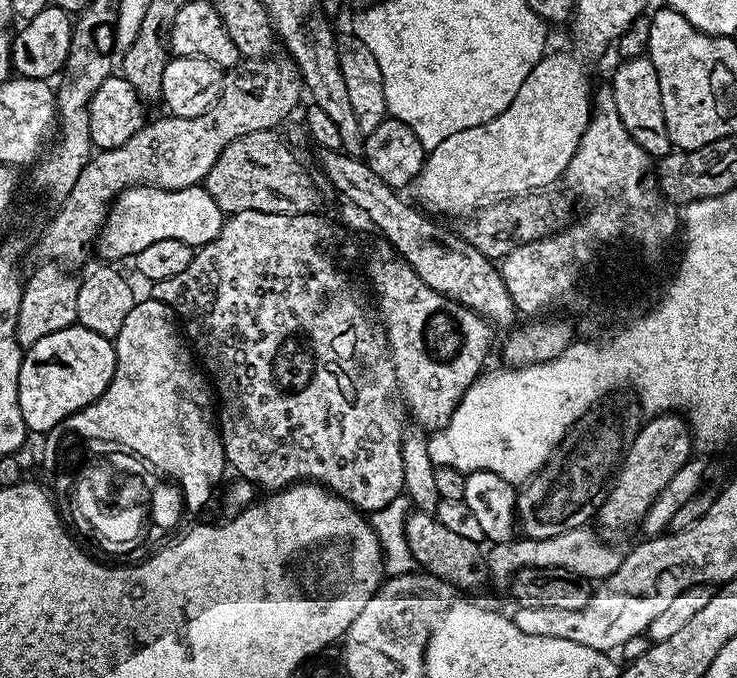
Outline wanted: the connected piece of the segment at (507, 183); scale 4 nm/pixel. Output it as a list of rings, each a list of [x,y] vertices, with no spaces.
[[[556,52],[553,56],[552,53],[546,54],[536,63],[534,70],[530,70],[526,82],[522,82],[518,94],[514,94],[514,102],[510,102],[508,109],[502,114],[498,114],[498,118],[490,118],[490,122],[486,122],[482,126],[470,126],[470,130],[458,130],[458,134],[450,134],[450,138],[446,138],[446,142],[438,142],[438,146],[427,153],[424,166],[419,169],[417,175],[420,177],[416,180],[416,196],[425,205],[420,204],[432,214],[441,212],[444,216],[468,218],[489,202],[507,200],[514,196],[527,196],[529,192],[539,192],[547,189],[547,184],[552,184],[555,180],[559,181],[563,177],[564,171],[570,166],[570,158],[574,158],[574,154],[578,150],[578,144],[582,142],[582,136],[586,134],[586,128],[592,117],[593,103],[594,84],[588,81],[587,66],[572,52]]]

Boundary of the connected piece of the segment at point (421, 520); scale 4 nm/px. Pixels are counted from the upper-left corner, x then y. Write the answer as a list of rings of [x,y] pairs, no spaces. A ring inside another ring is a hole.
[[[413,511],[405,522],[405,534],[417,565],[427,575],[436,577],[445,585],[480,588],[490,580],[485,549],[480,544],[470,542],[470,538],[461,538],[458,534],[446,530],[446,526],[442,526],[442,522],[438,522],[433,513]]]

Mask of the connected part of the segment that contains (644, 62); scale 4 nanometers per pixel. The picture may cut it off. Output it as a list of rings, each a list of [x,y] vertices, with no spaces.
[[[647,55],[617,63],[616,73],[612,76],[610,87],[614,94],[614,106],[618,106],[618,118],[622,118],[622,126],[653,158],[668,156],[674,151],[670,138],[670,130],[666,130],[666,114],[662,110],[662,90],[658,86],[658,70],[654,70],[654,62]]]

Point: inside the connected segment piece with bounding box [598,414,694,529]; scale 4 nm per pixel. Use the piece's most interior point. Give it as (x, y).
(664, 444)

